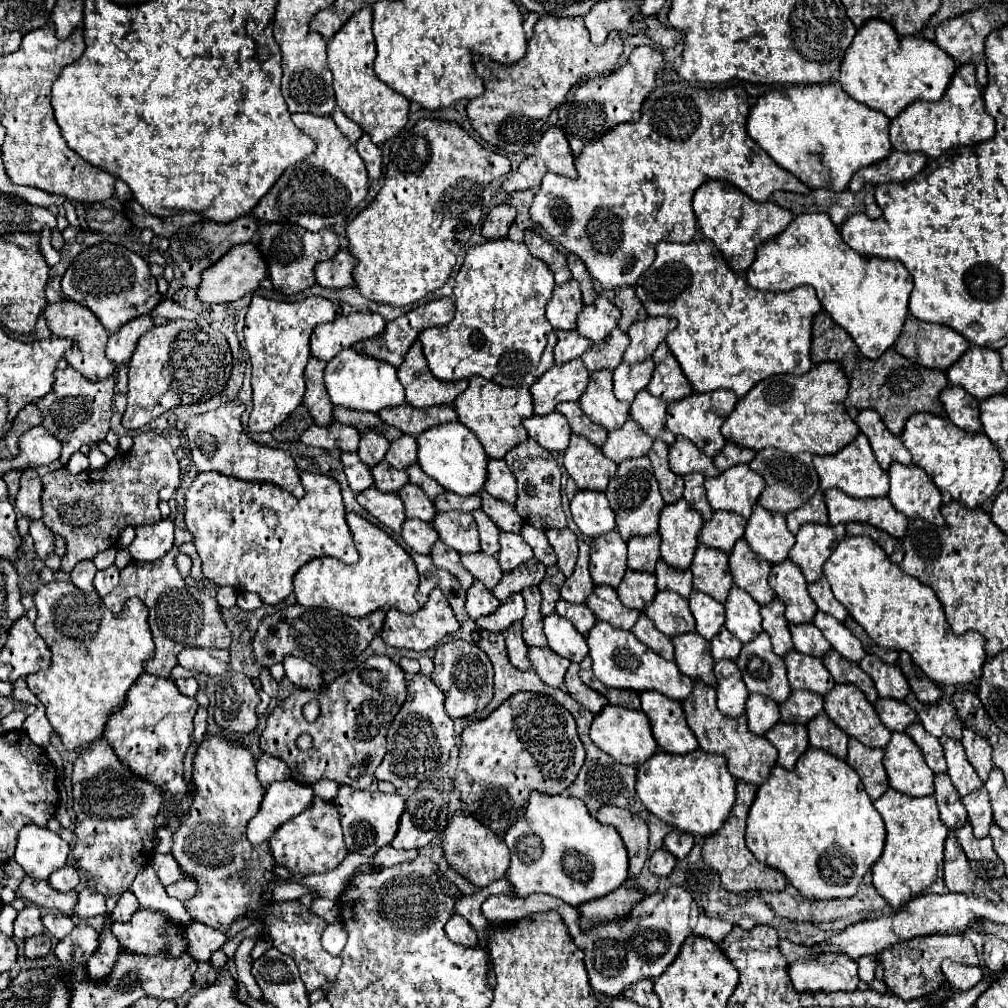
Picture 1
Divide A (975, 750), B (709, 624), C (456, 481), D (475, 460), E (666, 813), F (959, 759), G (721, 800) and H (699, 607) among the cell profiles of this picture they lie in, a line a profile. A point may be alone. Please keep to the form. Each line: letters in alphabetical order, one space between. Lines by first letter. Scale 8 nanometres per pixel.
A
B H
C D
E G
F

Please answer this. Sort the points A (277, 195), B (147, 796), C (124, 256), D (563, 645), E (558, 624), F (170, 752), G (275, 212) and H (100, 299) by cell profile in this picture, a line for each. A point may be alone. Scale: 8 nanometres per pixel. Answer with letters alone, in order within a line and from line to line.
A G
B
C H
D E
F

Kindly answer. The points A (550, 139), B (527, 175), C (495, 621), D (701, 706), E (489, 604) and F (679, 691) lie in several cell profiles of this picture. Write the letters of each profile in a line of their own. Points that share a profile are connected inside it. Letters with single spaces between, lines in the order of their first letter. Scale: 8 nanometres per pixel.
A B
C
D
E
F

